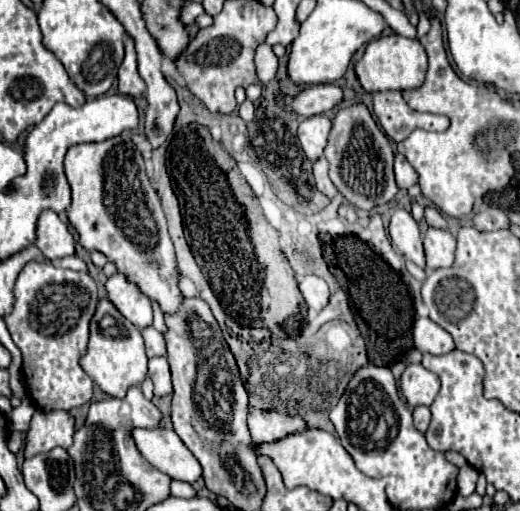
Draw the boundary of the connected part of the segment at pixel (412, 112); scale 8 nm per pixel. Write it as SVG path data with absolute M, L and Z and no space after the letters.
M400 91L374 93L374 115L394 143L404 141L416 127L428 131L446 131L450 121L444 115L420 113L402 99Z

